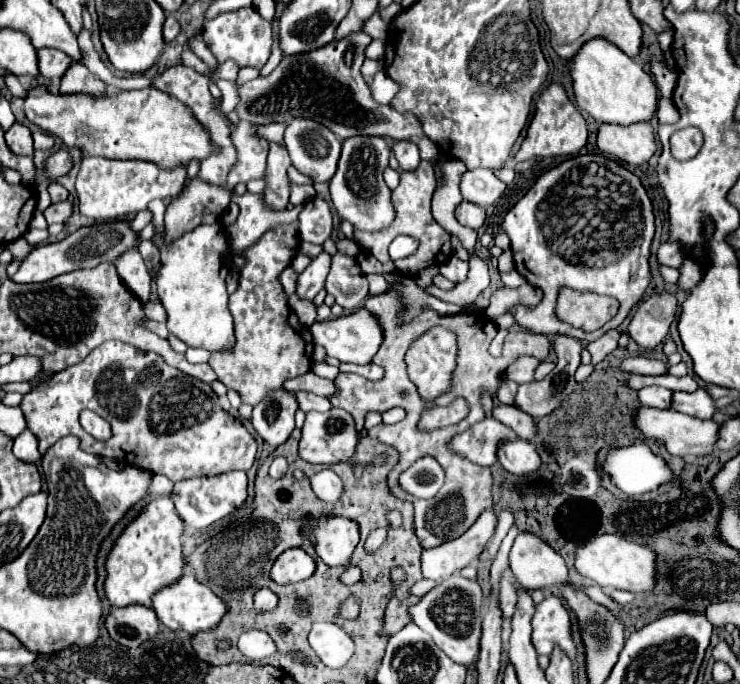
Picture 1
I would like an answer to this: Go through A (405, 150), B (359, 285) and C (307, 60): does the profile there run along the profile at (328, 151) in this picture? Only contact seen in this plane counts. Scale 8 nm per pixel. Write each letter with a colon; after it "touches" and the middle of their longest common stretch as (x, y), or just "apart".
A: apart
B: apart
C: touches (320, 123)

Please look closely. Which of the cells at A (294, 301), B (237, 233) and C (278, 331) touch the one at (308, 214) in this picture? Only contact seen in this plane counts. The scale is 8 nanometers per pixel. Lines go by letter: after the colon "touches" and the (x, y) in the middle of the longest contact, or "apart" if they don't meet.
A: apart
B: touches (300, 212)
C: touches (299, 230)

